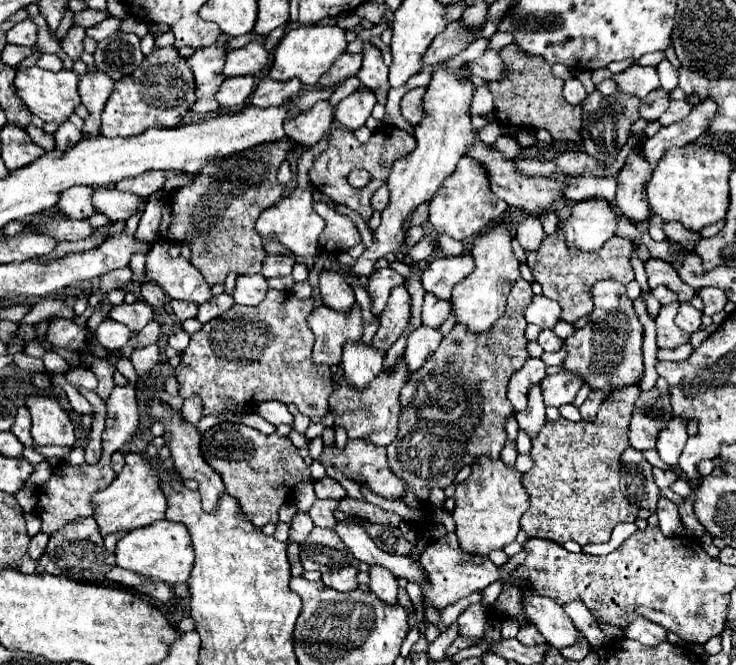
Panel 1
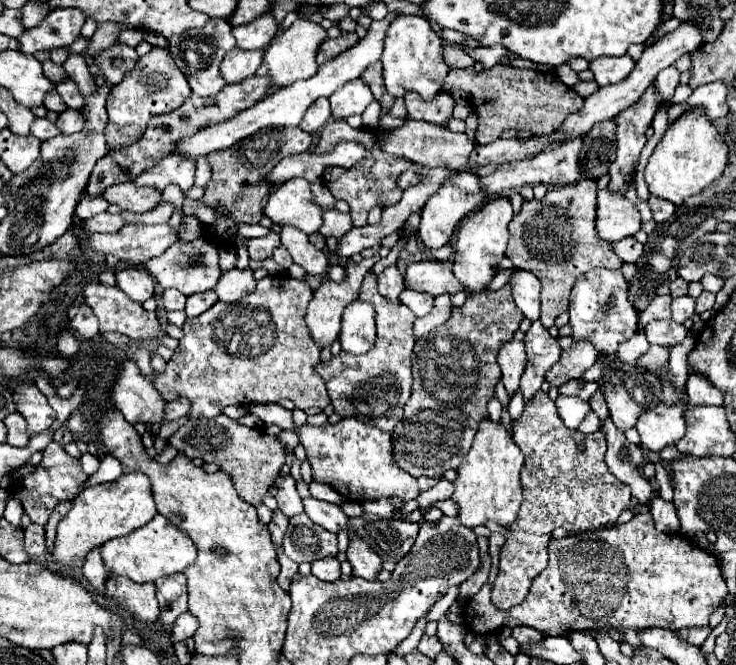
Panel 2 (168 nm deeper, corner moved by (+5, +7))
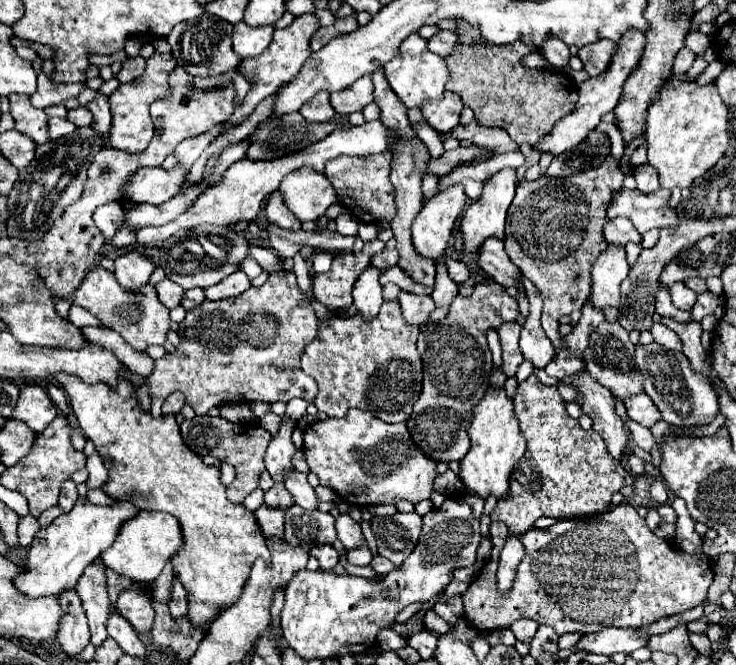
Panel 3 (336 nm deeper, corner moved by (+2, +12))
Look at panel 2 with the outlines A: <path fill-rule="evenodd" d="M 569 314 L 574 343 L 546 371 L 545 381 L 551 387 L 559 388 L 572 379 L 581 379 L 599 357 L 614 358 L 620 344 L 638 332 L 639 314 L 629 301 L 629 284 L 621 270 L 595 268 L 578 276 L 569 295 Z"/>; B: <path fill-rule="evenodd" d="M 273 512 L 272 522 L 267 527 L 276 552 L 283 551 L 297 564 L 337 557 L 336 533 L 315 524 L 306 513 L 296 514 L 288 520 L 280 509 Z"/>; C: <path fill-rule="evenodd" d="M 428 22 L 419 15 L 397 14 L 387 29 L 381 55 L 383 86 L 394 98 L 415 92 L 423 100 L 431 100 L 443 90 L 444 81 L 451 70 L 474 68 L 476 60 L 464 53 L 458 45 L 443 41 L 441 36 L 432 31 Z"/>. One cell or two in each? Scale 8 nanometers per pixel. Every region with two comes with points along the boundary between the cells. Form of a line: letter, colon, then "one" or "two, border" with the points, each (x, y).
A: two, border (574, 342), (585, 339), (599, 356)
B: two, border (289, 520), (282, 537), (283, 550)
C: two, border (443, 41), (442, 59), (451, 69)

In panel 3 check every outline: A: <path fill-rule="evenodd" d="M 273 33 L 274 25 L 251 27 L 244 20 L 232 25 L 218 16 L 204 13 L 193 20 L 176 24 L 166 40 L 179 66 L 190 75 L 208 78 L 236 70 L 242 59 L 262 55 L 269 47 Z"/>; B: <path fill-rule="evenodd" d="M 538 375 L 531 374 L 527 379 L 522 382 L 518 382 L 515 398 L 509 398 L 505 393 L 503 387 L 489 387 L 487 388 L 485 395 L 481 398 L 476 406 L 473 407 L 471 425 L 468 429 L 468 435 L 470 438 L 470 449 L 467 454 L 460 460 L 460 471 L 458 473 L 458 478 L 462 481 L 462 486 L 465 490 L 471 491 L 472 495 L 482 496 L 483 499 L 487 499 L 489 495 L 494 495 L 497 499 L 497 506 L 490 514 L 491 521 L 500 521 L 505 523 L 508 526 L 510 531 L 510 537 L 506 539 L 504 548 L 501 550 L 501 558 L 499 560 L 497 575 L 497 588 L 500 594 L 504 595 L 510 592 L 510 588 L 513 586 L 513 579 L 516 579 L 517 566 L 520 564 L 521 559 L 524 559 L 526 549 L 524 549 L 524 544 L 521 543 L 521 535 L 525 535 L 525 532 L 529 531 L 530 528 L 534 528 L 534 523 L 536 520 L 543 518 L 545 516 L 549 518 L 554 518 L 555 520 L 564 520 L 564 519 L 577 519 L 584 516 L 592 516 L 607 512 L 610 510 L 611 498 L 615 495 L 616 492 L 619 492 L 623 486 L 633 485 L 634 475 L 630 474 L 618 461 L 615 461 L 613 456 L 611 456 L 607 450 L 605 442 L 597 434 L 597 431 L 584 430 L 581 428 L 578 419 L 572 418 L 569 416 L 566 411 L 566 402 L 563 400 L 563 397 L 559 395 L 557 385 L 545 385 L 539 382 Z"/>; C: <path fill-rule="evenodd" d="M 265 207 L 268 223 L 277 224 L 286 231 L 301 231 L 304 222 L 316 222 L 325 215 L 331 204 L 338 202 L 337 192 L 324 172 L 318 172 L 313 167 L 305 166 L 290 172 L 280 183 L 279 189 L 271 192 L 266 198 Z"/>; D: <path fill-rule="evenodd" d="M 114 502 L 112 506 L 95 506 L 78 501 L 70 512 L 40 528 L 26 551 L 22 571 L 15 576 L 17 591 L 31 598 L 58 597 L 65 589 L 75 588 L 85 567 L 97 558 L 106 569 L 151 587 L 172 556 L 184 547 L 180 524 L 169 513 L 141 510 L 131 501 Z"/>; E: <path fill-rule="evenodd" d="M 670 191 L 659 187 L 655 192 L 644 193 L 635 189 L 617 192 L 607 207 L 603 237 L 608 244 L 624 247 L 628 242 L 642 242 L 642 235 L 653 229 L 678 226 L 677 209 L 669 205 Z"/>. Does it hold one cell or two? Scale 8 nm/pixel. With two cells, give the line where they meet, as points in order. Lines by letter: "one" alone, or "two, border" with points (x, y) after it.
A: two, border (234, 25), (231, 34), (231, 47), (241, 59)
B: two, border (512, 398), (525, 449), (513, 464), (508, 476), (508, 489), (499, 499)
C: two, border (279, 188), (288, 209), (301, 222)
D: two, border (139, 509), (135, 515), (119, 528), (116, 538), (100, 554), (100, 557)
E: two, border (607, 216), (611, 218), (614, 216), (626, 217), (642, 234)

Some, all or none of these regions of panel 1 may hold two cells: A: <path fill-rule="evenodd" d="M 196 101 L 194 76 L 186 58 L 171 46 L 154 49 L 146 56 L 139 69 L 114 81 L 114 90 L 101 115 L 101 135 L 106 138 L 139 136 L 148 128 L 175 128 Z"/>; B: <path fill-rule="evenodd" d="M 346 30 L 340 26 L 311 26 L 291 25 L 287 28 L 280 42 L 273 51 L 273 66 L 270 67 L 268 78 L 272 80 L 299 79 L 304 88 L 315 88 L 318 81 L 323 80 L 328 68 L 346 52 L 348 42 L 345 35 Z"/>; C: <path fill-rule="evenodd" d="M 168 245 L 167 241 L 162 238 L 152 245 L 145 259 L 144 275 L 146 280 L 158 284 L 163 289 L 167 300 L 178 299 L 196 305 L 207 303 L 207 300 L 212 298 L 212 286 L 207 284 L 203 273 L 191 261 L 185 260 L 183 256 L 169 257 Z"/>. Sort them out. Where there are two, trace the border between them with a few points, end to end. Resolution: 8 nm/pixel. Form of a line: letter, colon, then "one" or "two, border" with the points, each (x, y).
A: one
B: one
C: one

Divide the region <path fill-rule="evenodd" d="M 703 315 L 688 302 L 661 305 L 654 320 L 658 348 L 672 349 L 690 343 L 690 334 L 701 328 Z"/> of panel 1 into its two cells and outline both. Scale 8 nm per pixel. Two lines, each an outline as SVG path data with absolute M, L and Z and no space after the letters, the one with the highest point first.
M688 302L680 303L675 322L677 323L678 328L681 328L681 330L690 335L701 328L701 316L703 315L704 314L693 307L692 304Z
M680 303L661 305L659 314L654 320L656 325L656 344L659 349L672 349L690 343L689 333L678 328L675 322L679 306Z

